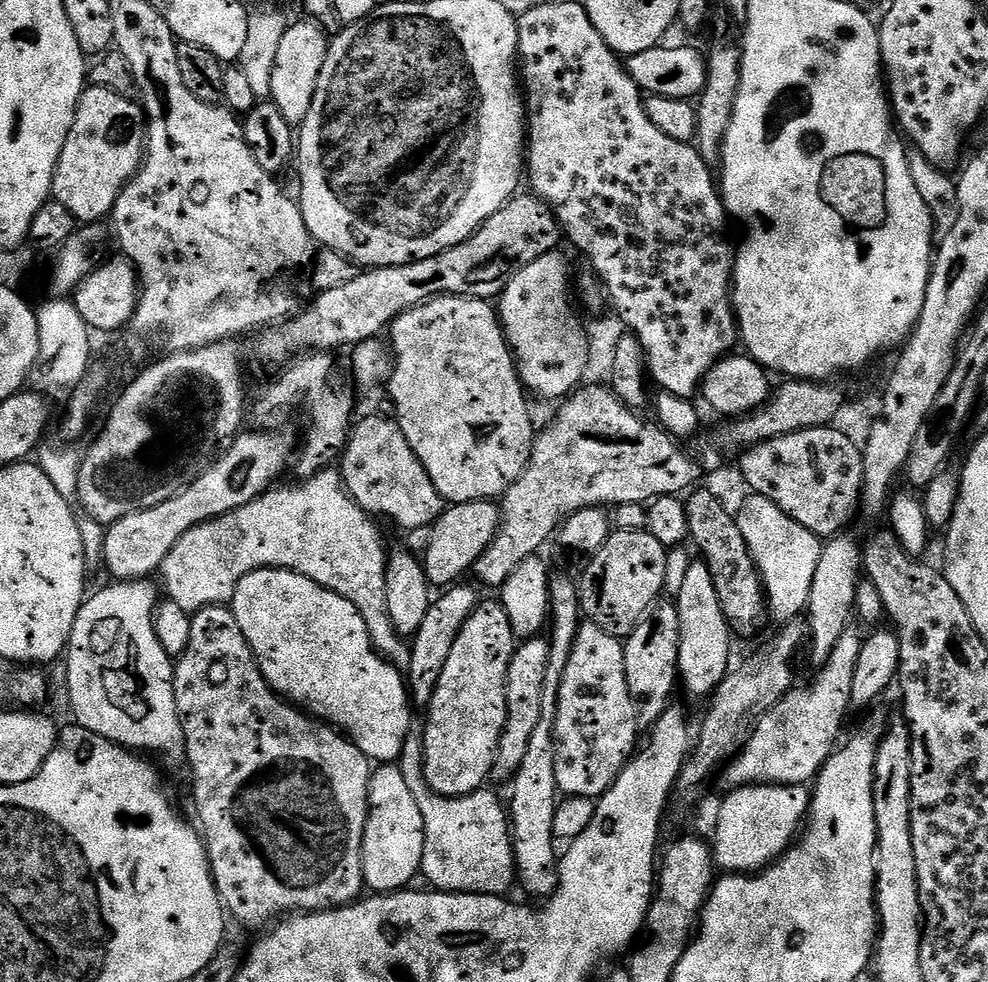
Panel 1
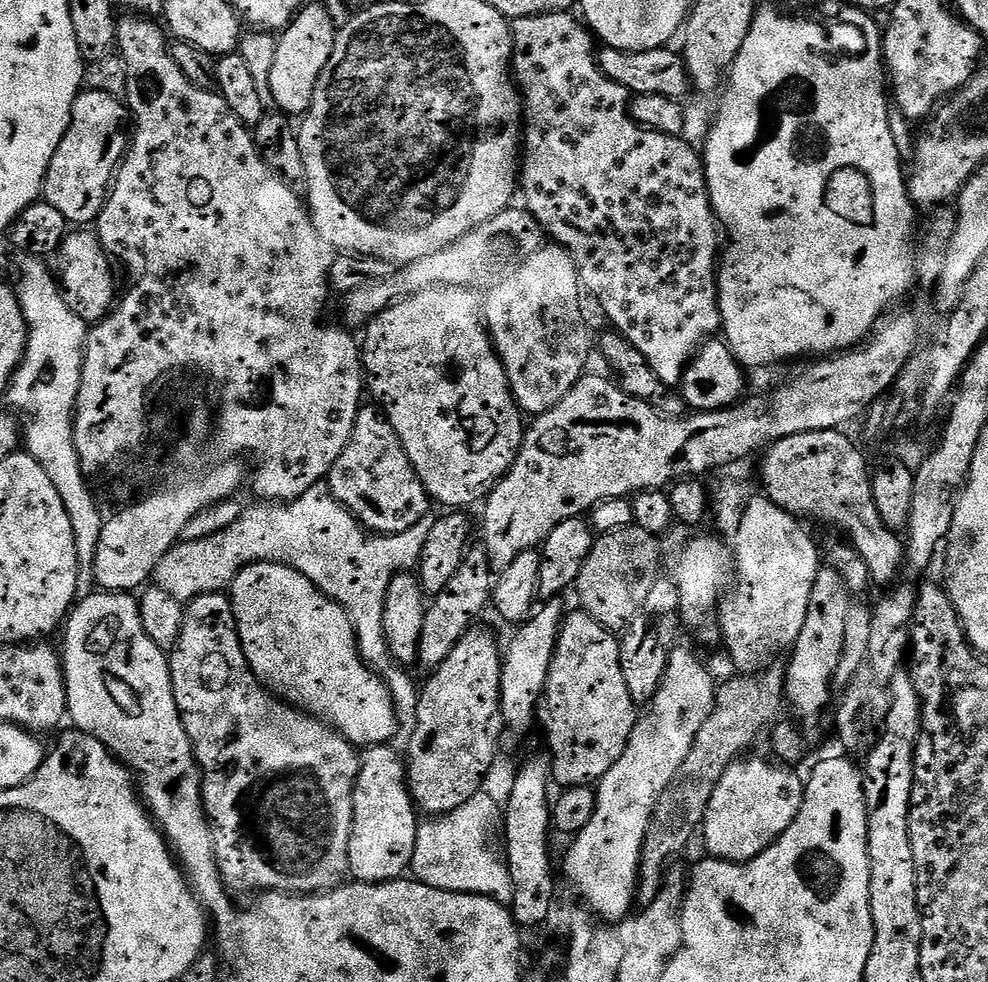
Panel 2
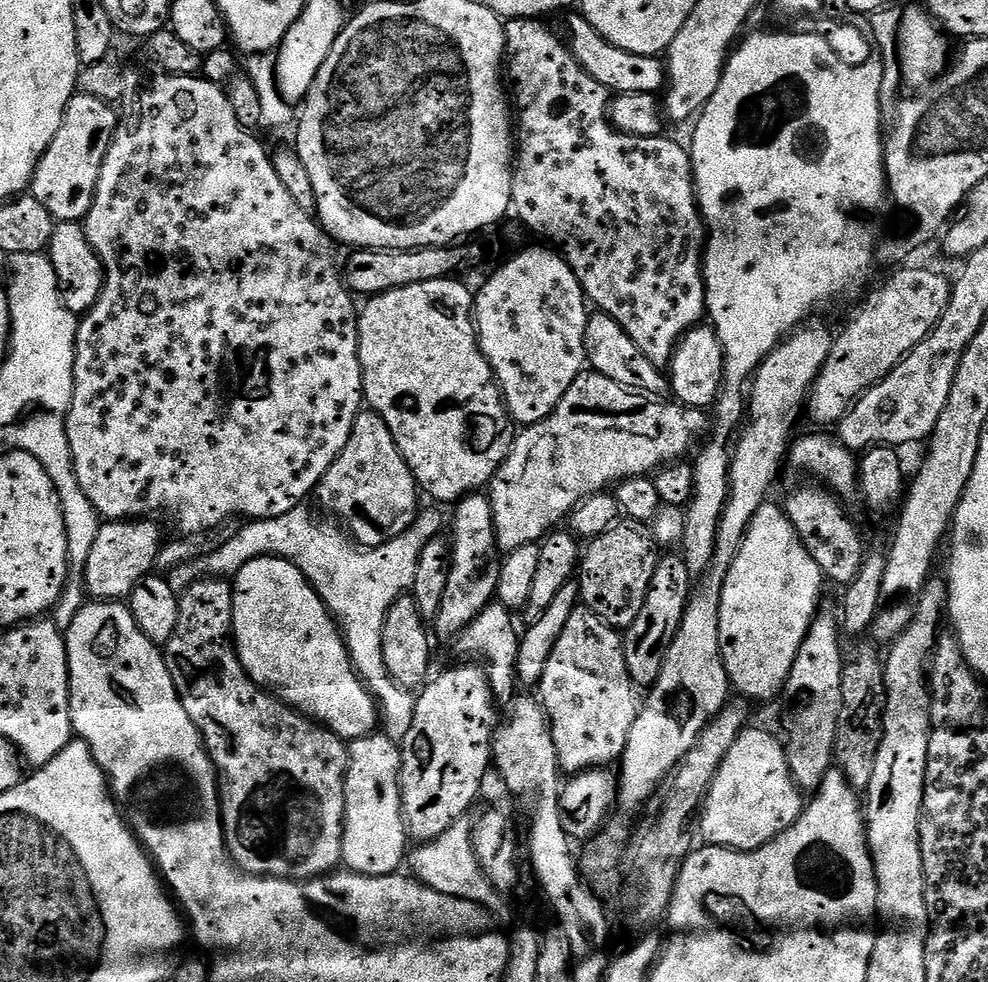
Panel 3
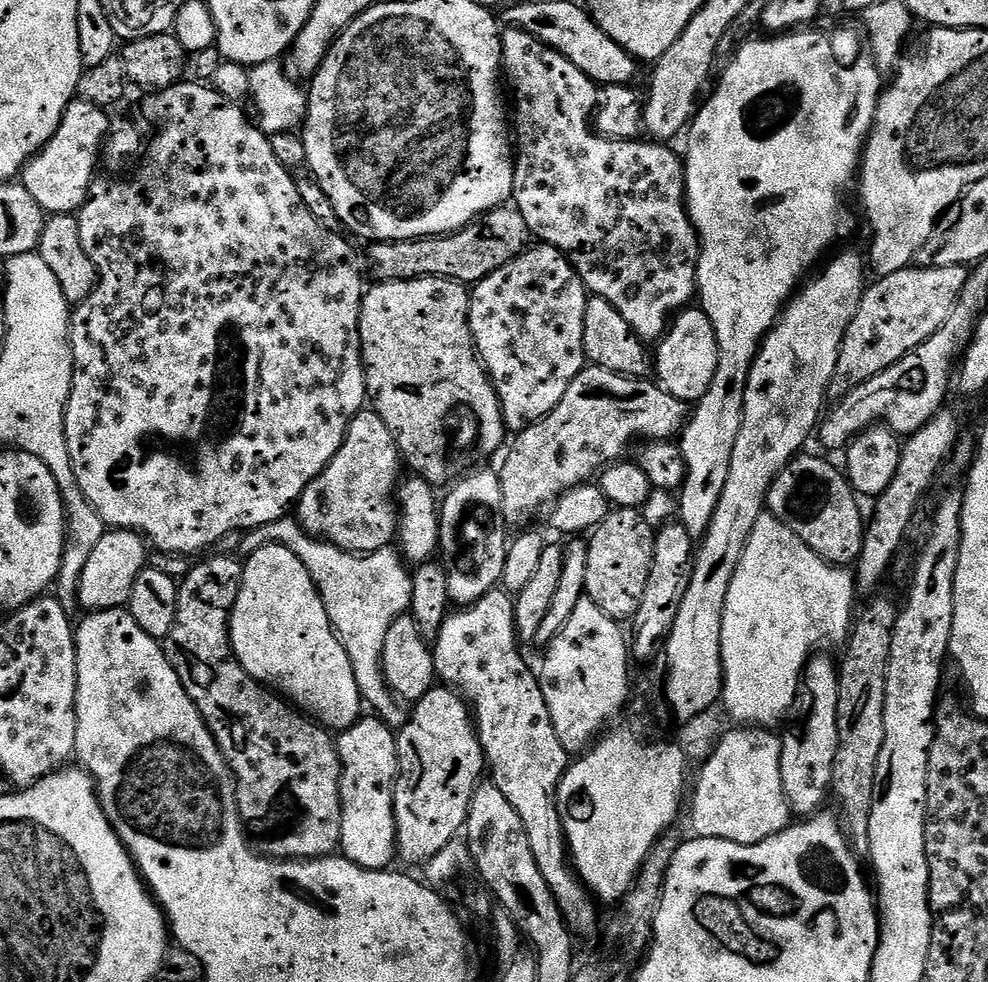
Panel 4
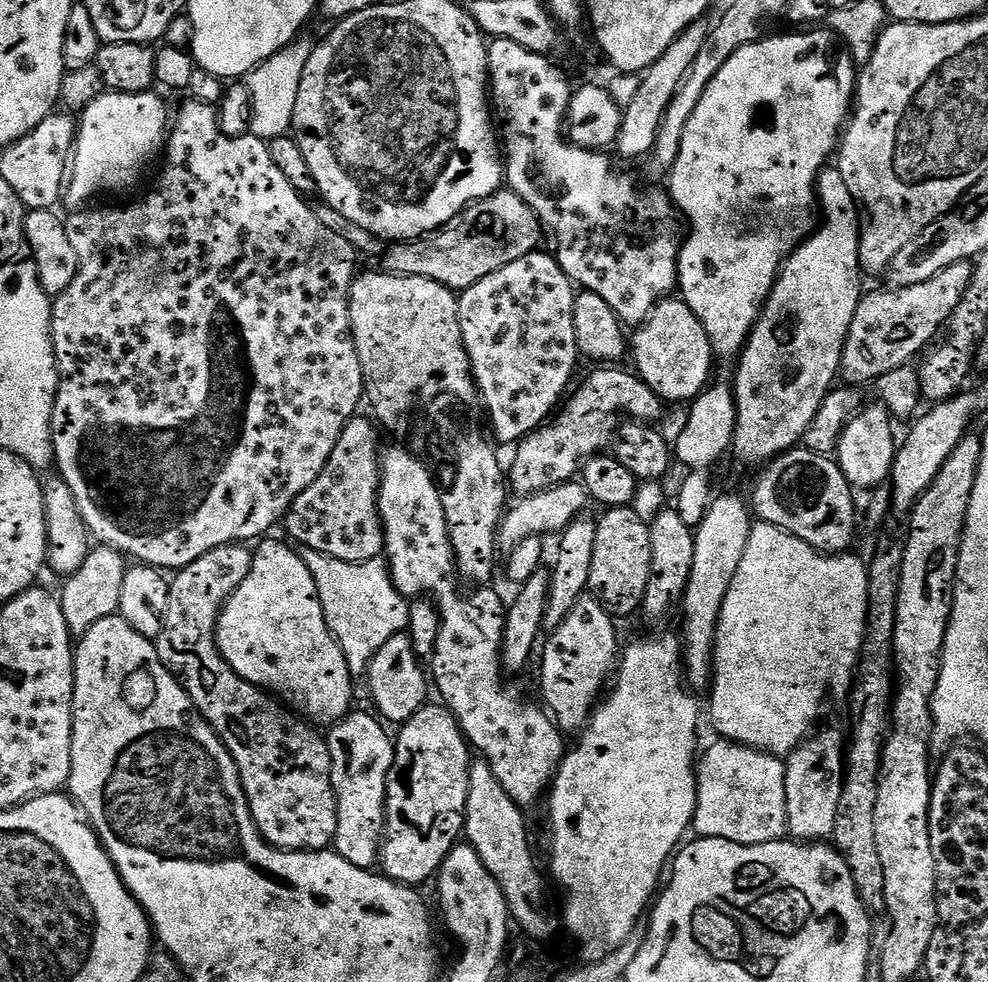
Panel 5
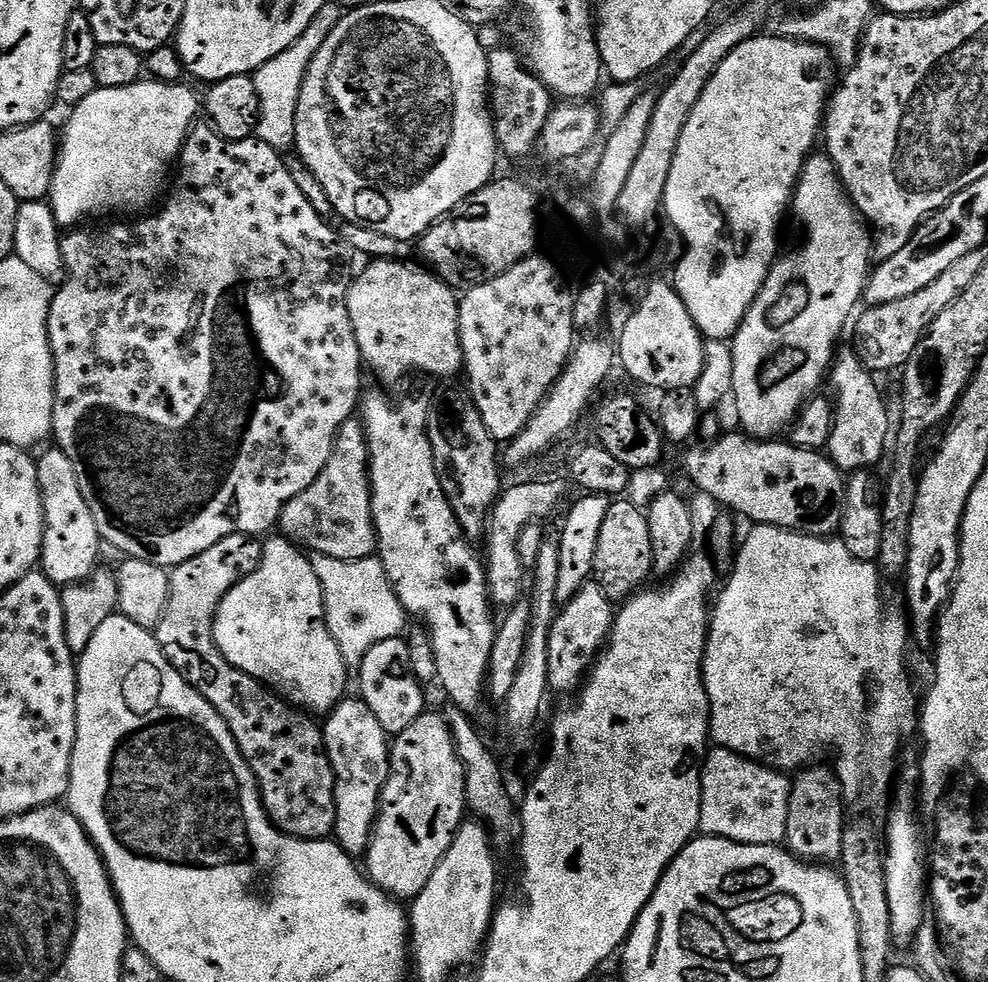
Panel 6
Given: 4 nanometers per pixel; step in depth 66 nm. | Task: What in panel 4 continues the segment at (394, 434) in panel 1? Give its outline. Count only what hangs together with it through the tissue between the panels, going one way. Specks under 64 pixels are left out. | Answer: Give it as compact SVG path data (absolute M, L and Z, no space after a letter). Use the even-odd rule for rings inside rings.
M362 410L350 422L338 454L296 501L294 519L304 532L347 552L367 554L387 548L398 536L400 468L402 457L390 426L375 410Z

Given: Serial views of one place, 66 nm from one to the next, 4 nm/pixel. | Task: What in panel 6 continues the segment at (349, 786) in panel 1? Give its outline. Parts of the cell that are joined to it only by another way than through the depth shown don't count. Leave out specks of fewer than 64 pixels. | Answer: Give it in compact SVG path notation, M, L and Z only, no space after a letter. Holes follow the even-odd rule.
M239 532L230 538L222 538L222 542L214 542L210 550L202 550L202 554L171 569L168 601L162 618L154 629L154 635L164 651L164 657L172 663L174 670L178 670L185 682L194 686L194 690L198 690L198 694L202 694L202 698L206 698L206 702L210 702L210 706L214 706L214 710L226 722L230 734L244 755L244 761L256 776L260 785L260 801L264 803L264 809L272 823L286 836L297 836L300 840L322 840L331 837L336 831L336 799L332 793L336 785L336 775L330 766L328 751L324 749L321 725L311 715L280 699L260 681L250 678L245 672L226 662L226 658L216 649L216 639L212 633L212 621L216 619L216 611L222 598L226 598L226 594L238 581L256 569L261 547L259 539Z

